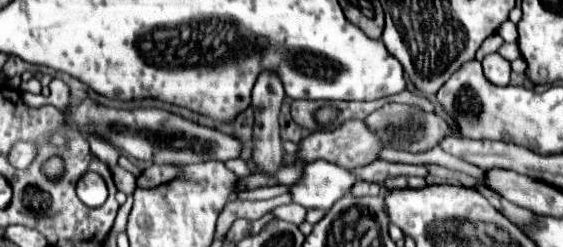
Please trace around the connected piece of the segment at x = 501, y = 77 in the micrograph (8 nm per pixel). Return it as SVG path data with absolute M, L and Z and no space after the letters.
M491 53L481 63L483 63L483 73L485 73L485 77L491 83L495 83L495 85L509 85L509 75L511 75L509 61L505 61L497 53Z

